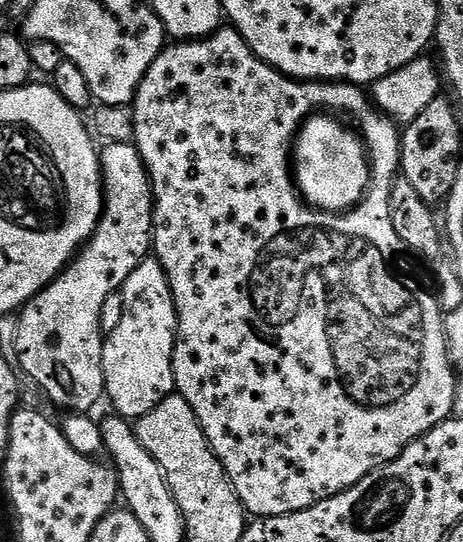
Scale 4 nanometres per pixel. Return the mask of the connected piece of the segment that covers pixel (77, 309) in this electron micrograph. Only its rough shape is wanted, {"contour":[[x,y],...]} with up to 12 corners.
{"contour":[[100,151],[91,239],[18,315],[16,362],[53,408],[105,398],[106,297],[152,251],[152,182]]}

